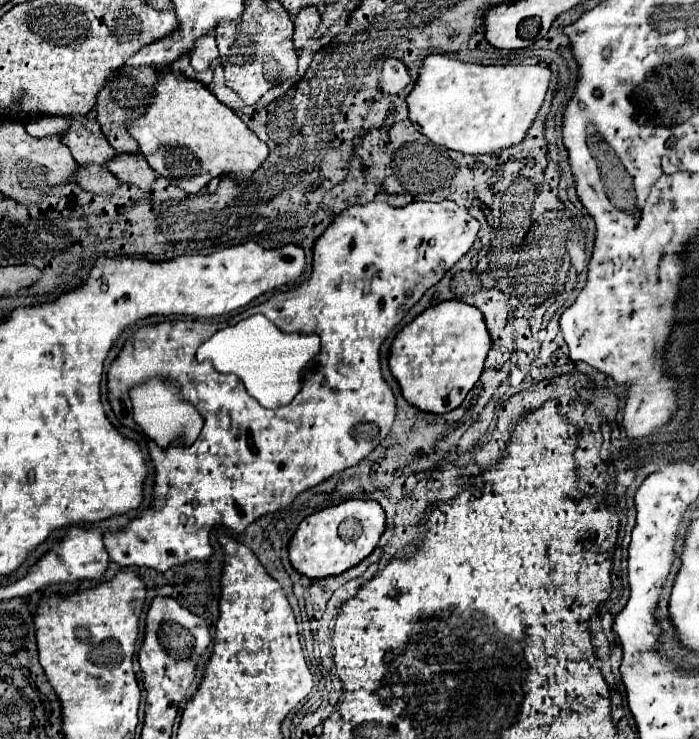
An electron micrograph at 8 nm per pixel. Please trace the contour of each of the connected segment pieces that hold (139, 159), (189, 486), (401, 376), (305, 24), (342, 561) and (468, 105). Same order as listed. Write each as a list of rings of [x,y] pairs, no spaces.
[[[117,154],[115,160],[111,160],[107,164],[109,172],[115,174],[115,178],[119,182],[137,186],[141,190],[151,190],[155,184],[155,170],[147,164],[147,160],[143,160],[143,156],[137,154]]]
[[[371,202],[371,204],[365,204],[365,206],[353,206],[345,212],[341,212],[339,216],[335,216],[335,220],[331,222],[331,226],[321,234],[321,238],[315,242],[315,248],[313,248],[313,272],[311,272],[311,278],[305,280],[299,288],[295,290],[289,290],[289,292],[277,292],[273,294],[267,302],[255,306],[255,308],[249,308],[249,316],[251,314],[263,314],[265,318],[269,318],[277,328],[281,328],[283,332],[303,332],[303,334],[317,334],[321,338],[321,348],[319,348],[319,354],[309,362],[309,366],[305,368],[303,372],[303,386],[299,390],[299,394],[291,400],[291,404],[283,406],[283,408],[277,408],[277,410],[267,410],[259,404],[255,404],[255,400],[249,398],[247,390],[243,388],[243,382],[233,376],[233,374],[219,374],[209,362],[197,362],[195,360],[195,352],[197,348],[201,346],[201,342],[205,342],[217,328],[217,324],[209,322],[209,320],[165,320],[161,324],[155,324],[155,326],[145,326],[145,328],[139,328],[123,346],[123,350],[119,352],[117,360],[111,364],[109,368],[109,374],[107,374],[107,386],[109,386],[109,404],[115,412],[115,416],[119,418],[119,422],[125,426],[133,426],[135,422],[131,420],[131,388],[135,388],[137,384],[143,384],[155,376],[163,376],[167,380],[167,384],[171,386],[179,386],[179,394],[183,396],[183,400],[191,402],[199,412],[201,412],[201,418],[203,418],[203,428],[197,436],[197,440],[189,446],[183,444],[183,440],[175,440],[171,442],[169,448],[159,448],[155,442],[149,442],[149,452],[151,452],[151,458],[153,458],[153,464],[155,464],[155,500],[159,502],[159,508],[151,508],[149,512],[143,512],[139,518],[131,520],[127,528],[119,530],[119,532],[105,532],[103,536],[103,542],[105,542],[105,548],[109,552],[109,558],[113,562],[117,562],[119,566],[145,566],[145,568],[155,568],[159,572],[167,572],[171,566],[177,566],[177,564],[187,564],[191,560],[207,560],[211,554],[213,554],[213,548],[211,548],[211,542],[209,542],[209,532],[213,526],[225,526],[233,532],[245,532],[245,528],[249,524],[253,524],[257,518],[265,516],[265,514],[273,514],[277,512],[279,508],[283,506],[289,506],[295,496],[299,496],[301,492],[321,484],[323,480],[331,478],[333,474],[337,472],[343,472],[345,468],[351,468],[355,464],[359,464],[363,458],[367,458],[381,442],[381,436],[385,438],[391,430],[391,424],[393,424],[393,418],[395,418],[395,396],[393,396],[393,390],[389,388],[389,384],[385,382],[383,374],[381,374],[381,358],[379,358],[379,348],[381,344],[385,342],[387,334],[401,322],[401,318],[407,314],[407,310],[431,288],[435,286],[443,274],[453,266],[457,264],[473,246],[475,238],[477,238],[477,232],[479,232],[479,222],[467,212],[467,208],[459,208],[455,202],[411,202],[403,208],[393,208],[389,204],[381,204],[381,202]]]
[[[457,300],[441,302],[441,304],[431,306],[425,312],[421,312],[413,322],[409,322],[395,336],[395,342],[393,342],[391,354],[389,354],[391,374],[397,378],[401,392],[409,404],[413,404],[415,408],[421,408],[425,412],[445,414],[445,412],[451,412],[457,406],[461,406],[467,392],[479,380],[487,352],[491,350],[491,344],[493,344],[493,340],[489,336],[487,326],[485,326],[485,318],[475,306],[465,304],[465,302],[457,302]]]
[[[311,6],[311,8],[303,8],[303,10],[299,12],[299,16],[293,18],[293,22],[295,22],[293,44],[295,44],[295,50],[301,50],[301,48],[307,44],[307,40],[315,34],[315,30],[319,28],[321,16],[319,16],[317,8]]]
[[[347,500],[307,516],[289,542],[293,568],[309,578],[327,578],[345,572],[369,556],[385,532],[385,512],[375,500]]]
[[[429,54],[419,70],[419,80],[407,96],[409,118],[421,126],[421,132],[435,144],[463,154],[493,154],[503,148],[517,146],[525,140],[531,124],[535,122],[547,88],[551,82],[551,70],[547,66],[477,66],[445,58],[441,54]]]

